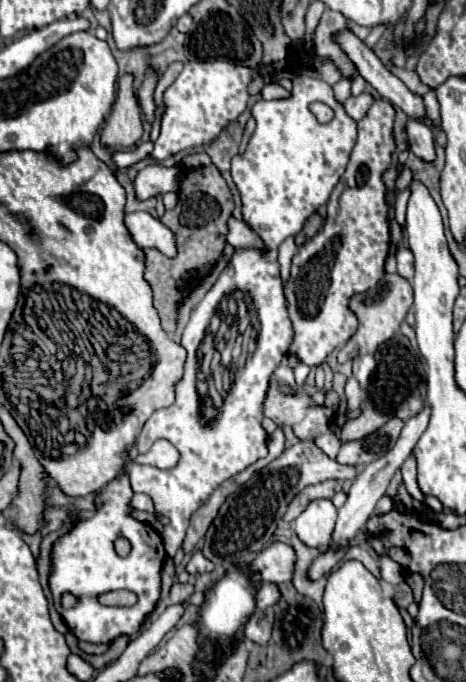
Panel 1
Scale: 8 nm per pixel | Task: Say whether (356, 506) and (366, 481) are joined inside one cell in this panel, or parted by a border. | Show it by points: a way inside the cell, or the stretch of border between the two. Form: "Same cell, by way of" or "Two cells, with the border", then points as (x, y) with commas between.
Same cell, by way of (356, 494)

